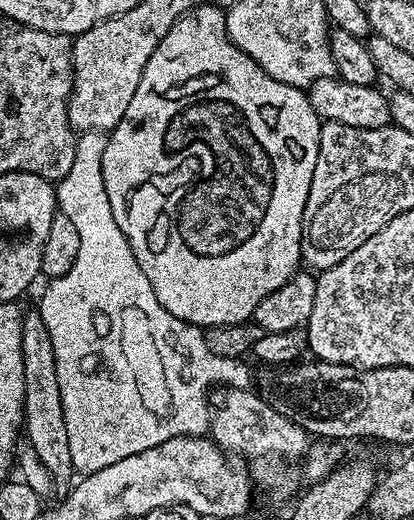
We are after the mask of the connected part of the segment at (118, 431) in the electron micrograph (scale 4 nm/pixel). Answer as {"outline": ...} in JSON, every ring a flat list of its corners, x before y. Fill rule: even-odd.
{"outline":[[86,131,83,132,77,138,76,148,74,149,74,163,70,165,70,171,66,173,66,177,62,177,55,184,56,188,56,201,58,204,59,214,70,217,72,224,76,226,78,232,78,257,74,261,74,265,70,269,70,273,66,273,62,277,51,280,47,285,48,288,44,291,44,296,40,299,40,304,38,304,38,310,42,321,46,321,46,333,50,333,50,345,54,345,54,365,58,365,58,389,62,389,62,413,64,414,64,420,66,421,66,437,68,438,68,444,70,445,70,457,72,458,73,468,81,476,92,475,98,469,106,469,106,465,114,465,114,461,122,461,126,457,130,457,134,453,142,453,146,449,154,449,158,445,162,445,162,441,170,441,176,437,182,437,183,435,199,435,203,436,205,432,209,430,210,424,212,422,212,411,210,410,210,395,208,399,208,390,211,387,220,387,216,389,248,389,253,386,252,384,252,371,243,363,240,359,231,359,228,355,219,355,218,352,212,351,212,347,208,344,208,339,203,330,199,327,195,327,192,323,187,323,182,321,178,317,174,317,174,313,170,313,165,309,162,304,158,301,158,297,154,297,154,289,150,289,150,281,146,281,146,273,142,273,142,269,138,265,138,261,134,257,134,253,130,249,130,245,126,241,126,237,122,233,122,229,118,229,118,221,114,221,114,213,110,213,110,201,106,197,106,187,102,181,102,153,106,149,106,135,103,131]]}

